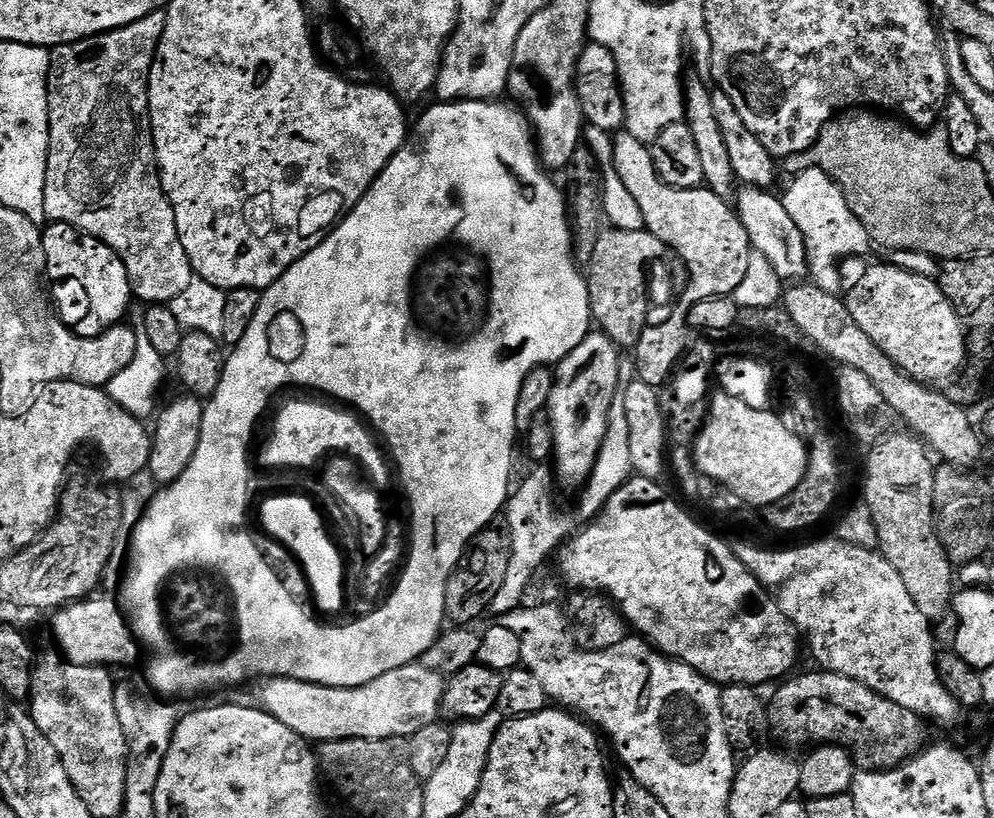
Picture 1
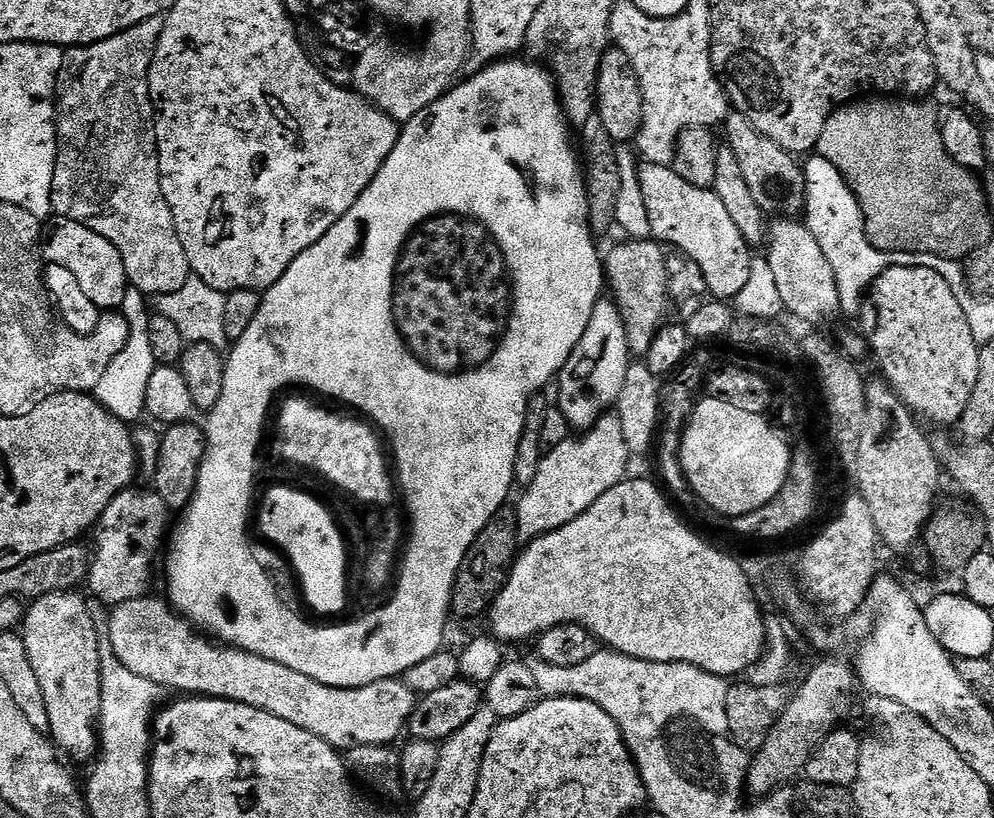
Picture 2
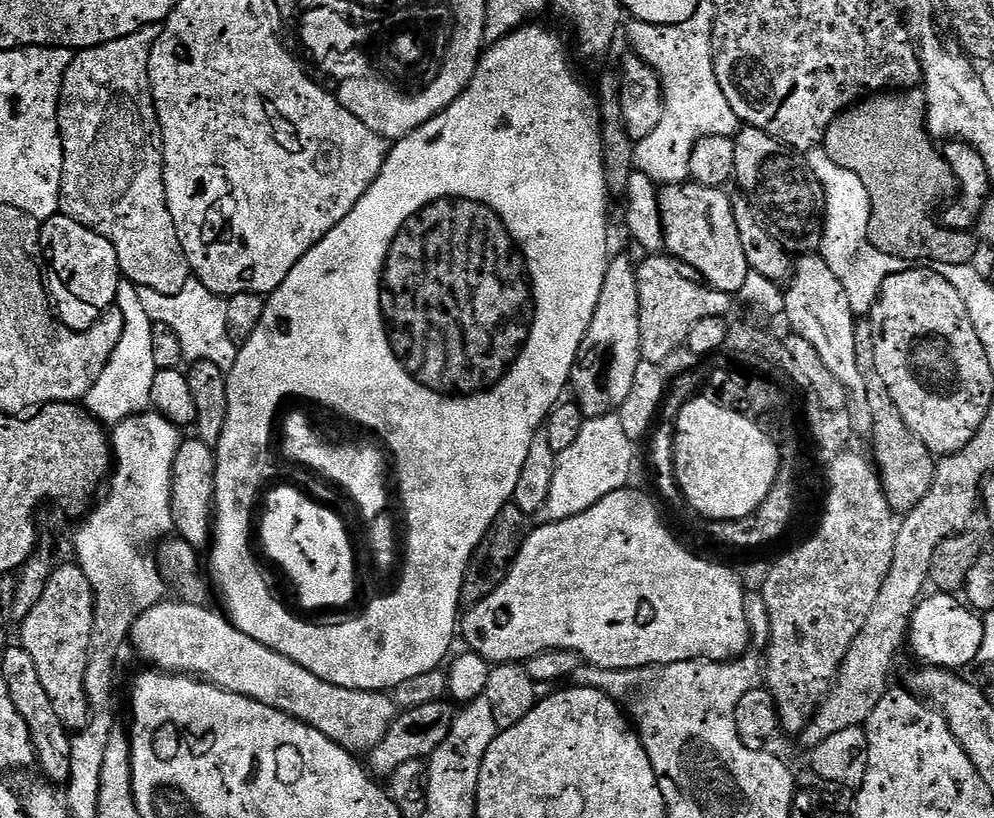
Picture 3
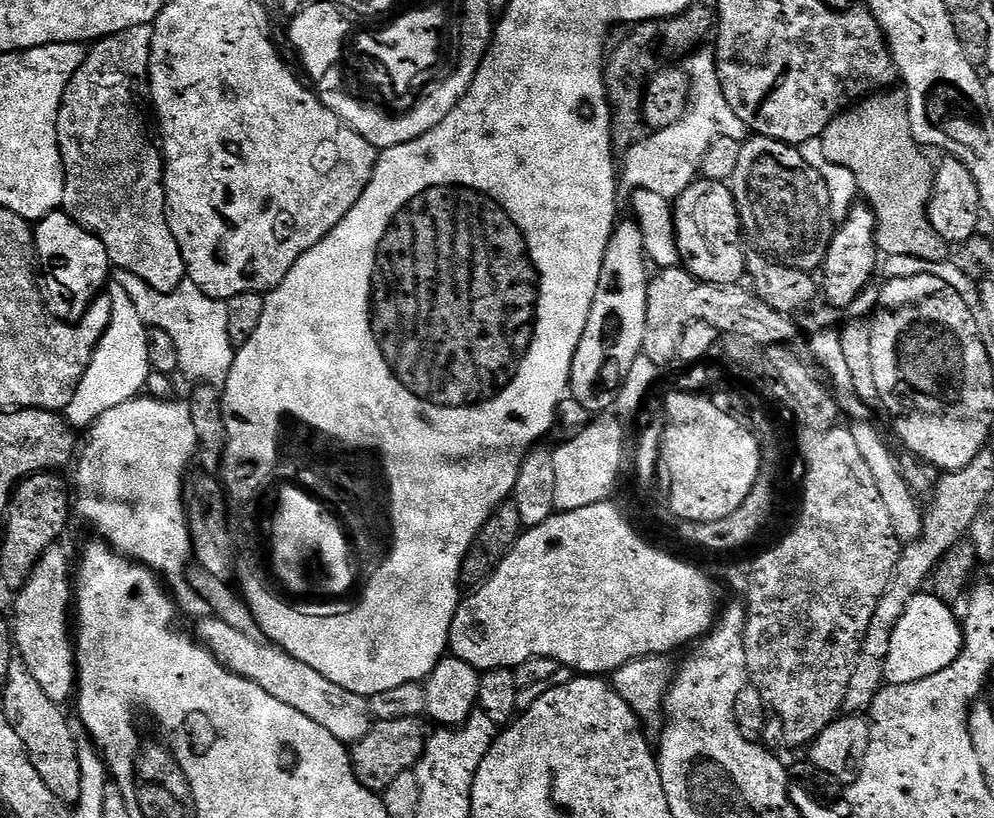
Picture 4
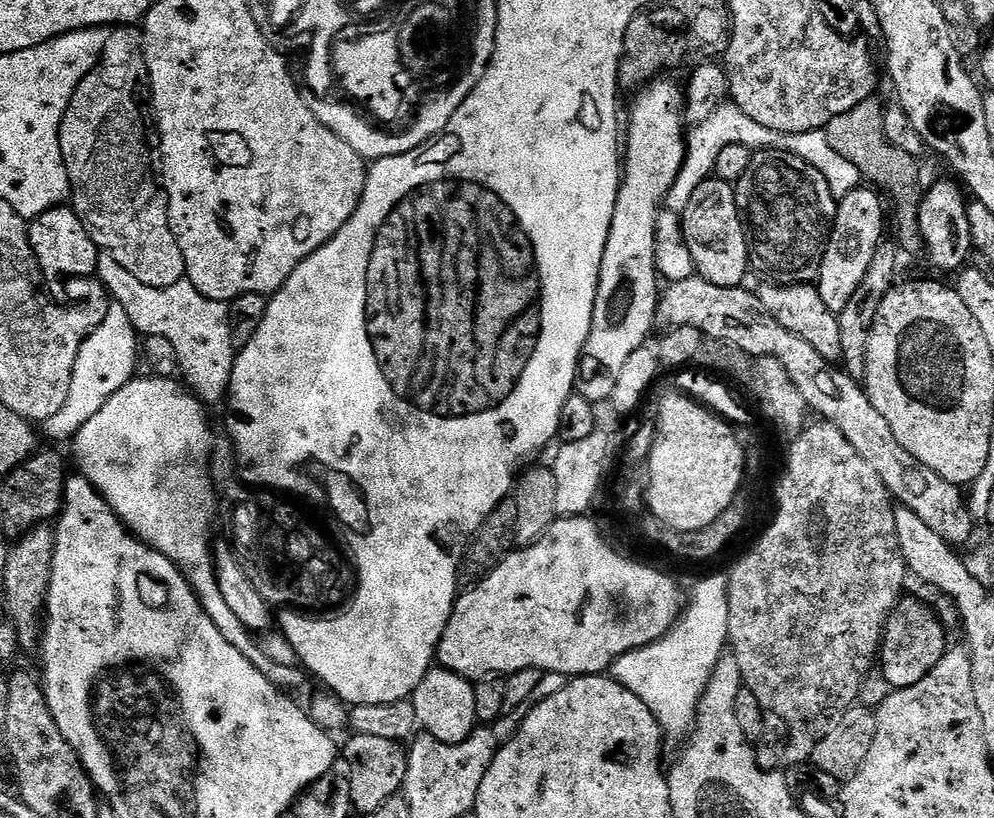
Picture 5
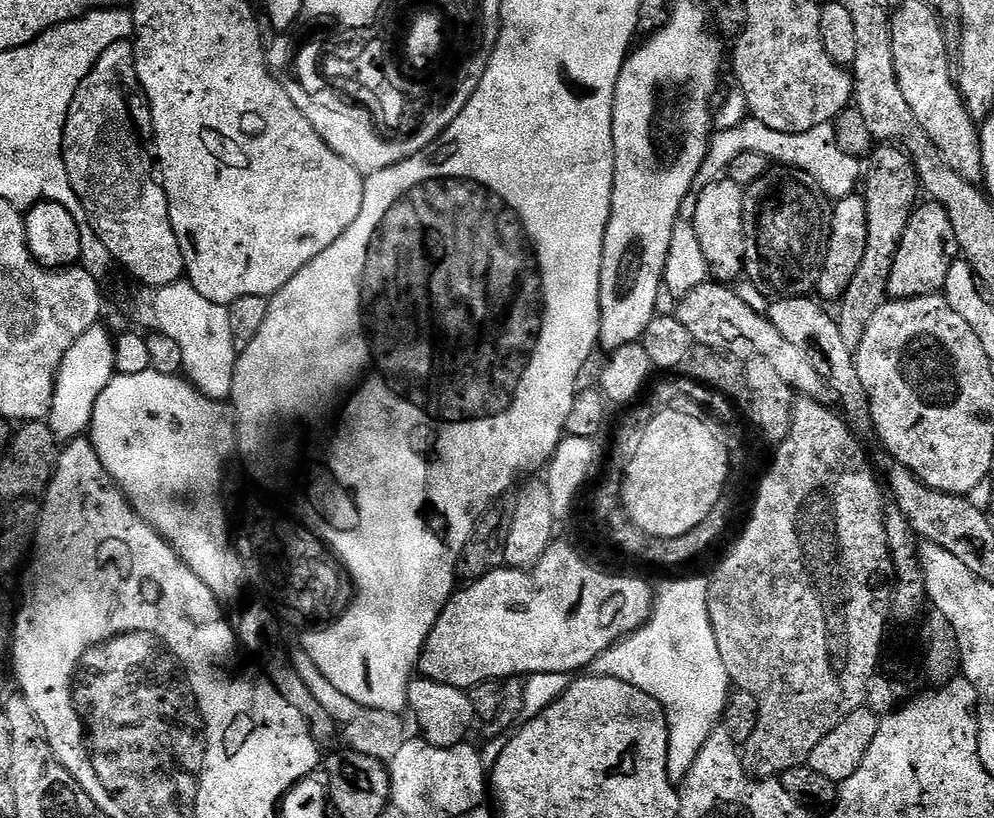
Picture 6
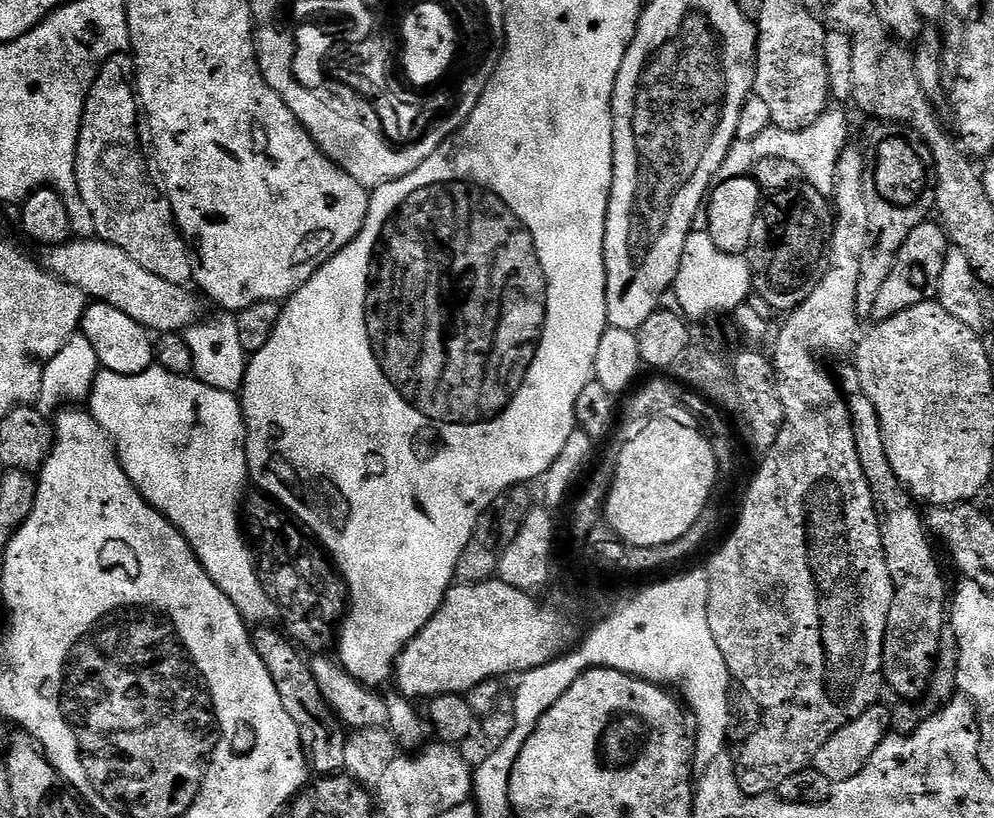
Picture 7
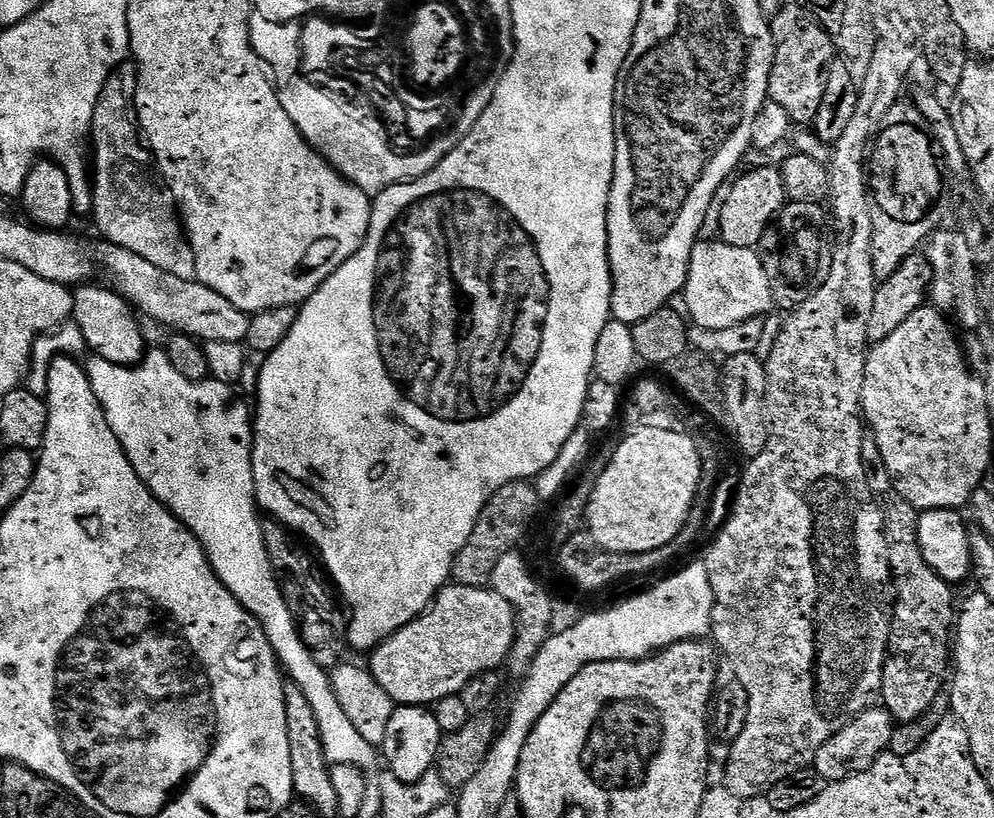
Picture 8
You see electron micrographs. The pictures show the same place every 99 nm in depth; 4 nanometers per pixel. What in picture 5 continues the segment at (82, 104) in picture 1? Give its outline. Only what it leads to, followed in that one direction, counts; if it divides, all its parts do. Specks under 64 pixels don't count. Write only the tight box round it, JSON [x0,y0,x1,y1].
[60,26,186,288]

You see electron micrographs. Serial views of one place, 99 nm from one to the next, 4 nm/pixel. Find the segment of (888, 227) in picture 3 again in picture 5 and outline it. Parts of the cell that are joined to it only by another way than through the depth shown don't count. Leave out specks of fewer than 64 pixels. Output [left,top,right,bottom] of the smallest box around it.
[827,98,924,252]

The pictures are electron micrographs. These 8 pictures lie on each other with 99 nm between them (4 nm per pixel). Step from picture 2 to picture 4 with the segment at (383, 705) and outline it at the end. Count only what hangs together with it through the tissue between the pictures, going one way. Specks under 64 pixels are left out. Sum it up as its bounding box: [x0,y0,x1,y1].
[195,618,374,745]

